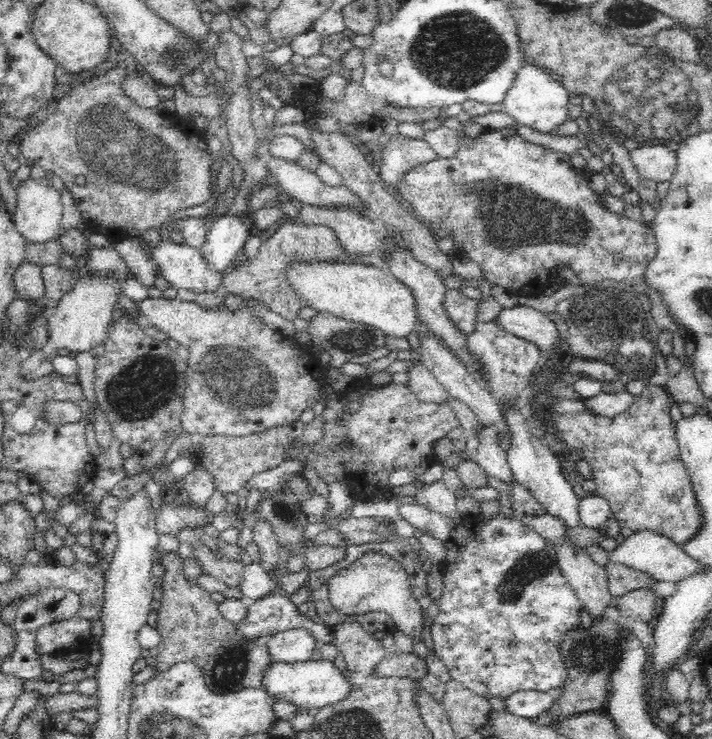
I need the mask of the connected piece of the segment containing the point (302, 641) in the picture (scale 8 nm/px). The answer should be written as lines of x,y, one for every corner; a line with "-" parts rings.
293,628
283,630
268,638
268,650
273,662
288,662
293,665
294,662
306,662
310,660
317,640
306,628

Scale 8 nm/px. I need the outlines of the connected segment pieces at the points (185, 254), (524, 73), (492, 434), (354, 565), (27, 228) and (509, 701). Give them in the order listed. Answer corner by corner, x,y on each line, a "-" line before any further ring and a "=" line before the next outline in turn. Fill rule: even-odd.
163,237
158,246
150,248
158,263
160,276
174,288
186,288
194,293
216,292
225,273
218,272
206,262
201,249
184,244
180,239
=
532,63
522,66
518,72
515,84
509,94
501,103
503,110
521,125
530,126
538,132
550,134
563,122
570,119
568,116
568,106
571,93
558,82
553,75
536,68
=
483,428
479,434
479,443
473,451
474,460
489,478
496,478
510,485
513,472
507,461
507,451
500,447
500,438
494,429
=
368,552
362,554
340,570
328,583
328,598
331,605
346,616
356,616
365,612
380,611
388,613
397,630
413,639
422,639
422,609
412,596
408,574
402,566
388,554
=
41,179
25,180
17,189
14,226
29,243
59,236
62,220
60,191
=
524,690
512,694
506,698
506,711
528,719
535,719
542,712
550,710
559,696
558,692
538,692

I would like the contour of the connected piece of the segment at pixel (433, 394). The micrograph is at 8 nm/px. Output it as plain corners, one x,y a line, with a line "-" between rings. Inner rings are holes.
421,364
409,369
408,373
408,387
418,395
422,402
448,405
448,400
451,398
450,393
438,382
430,370

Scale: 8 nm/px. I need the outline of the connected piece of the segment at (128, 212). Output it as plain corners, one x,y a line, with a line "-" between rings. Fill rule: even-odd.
112,68
106,71
104,77
100,75
98,79
90,80
86,85
75,86
63,98
59,99
58,105
48,118
42,122
35,122
27,130
27,133
19,139
19,152
30,161
30,164
38,164
38,166
42,166
45,170
52,172
53,175
56,174
62,179
64,187
71,193
74,203
80,210
88,230
97,230
99,233
104,232
107,236
109,234
120,234
120,236
124,236
124,239
142,236
150,228
162,229
174,212
204,204
215,192
216,171
214,171
213,167
218,162
218,156
214,153
214,150
210,150
210,146
206,145
204,129
198,128
194,122
176,113
162,114
154,108
139,108
133,104
131,98
124,97
121,82
130,72
130,70
126,69
116,68
114,70
-
78,174
83,174
87,178
85,185
80,186
74,183

